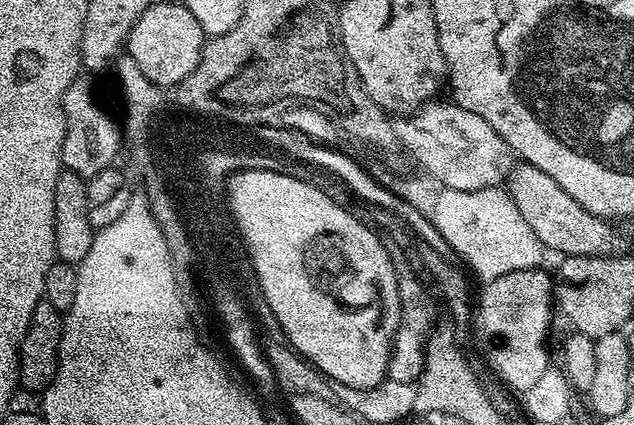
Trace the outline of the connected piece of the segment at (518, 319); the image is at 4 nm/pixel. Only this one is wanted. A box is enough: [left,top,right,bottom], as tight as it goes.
[478,267,554,394]

